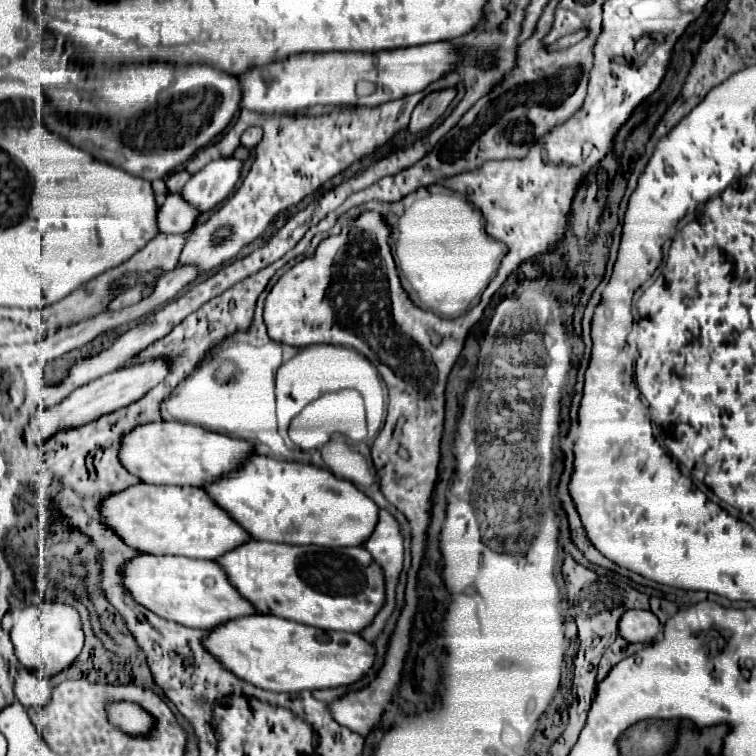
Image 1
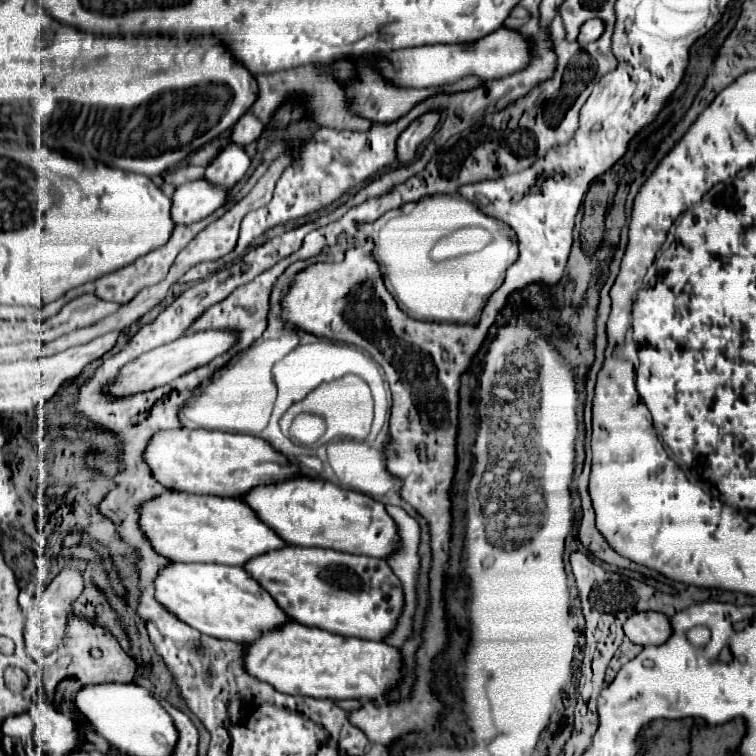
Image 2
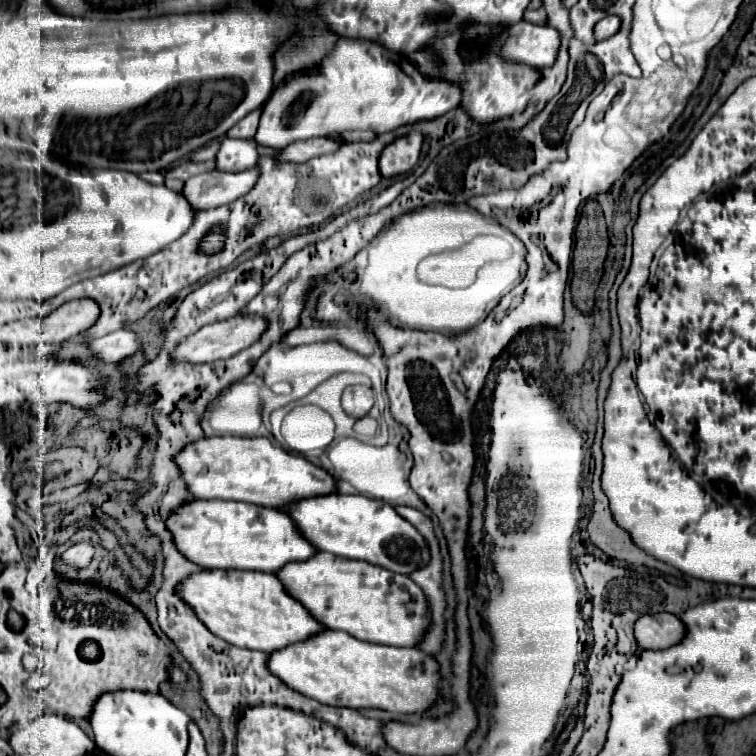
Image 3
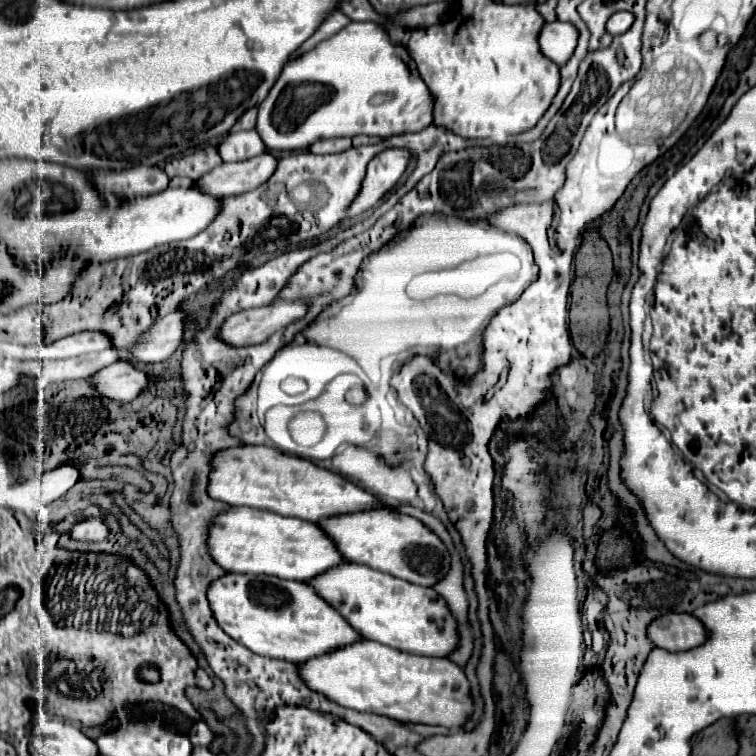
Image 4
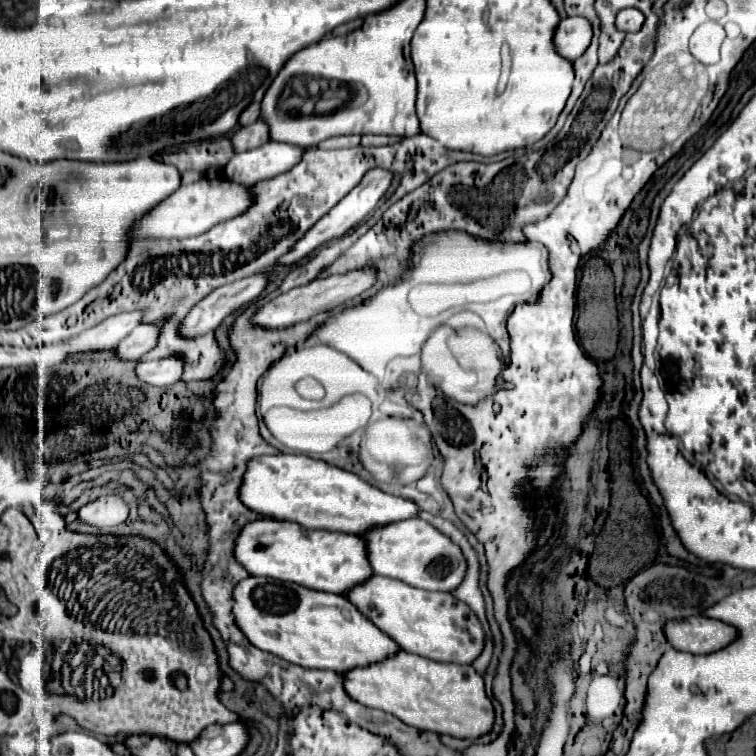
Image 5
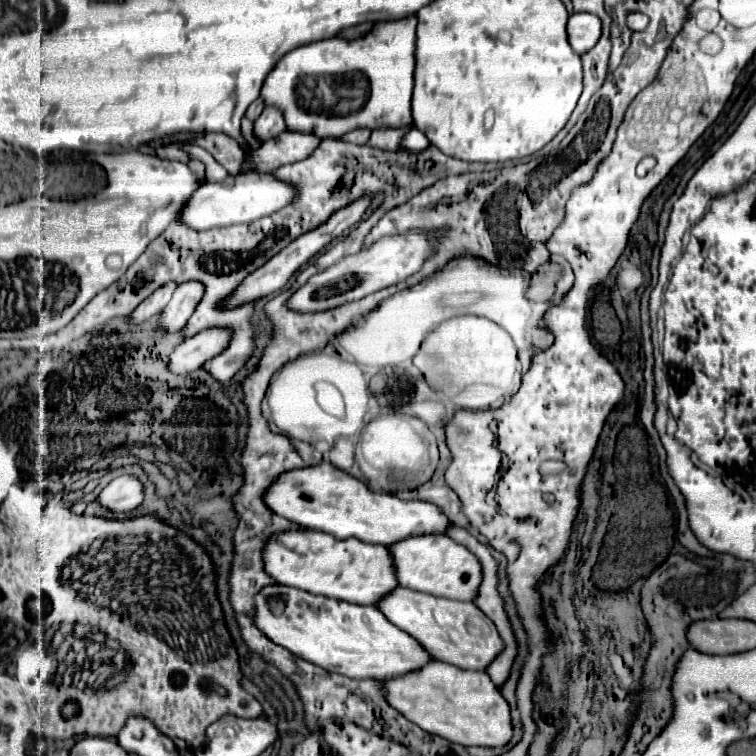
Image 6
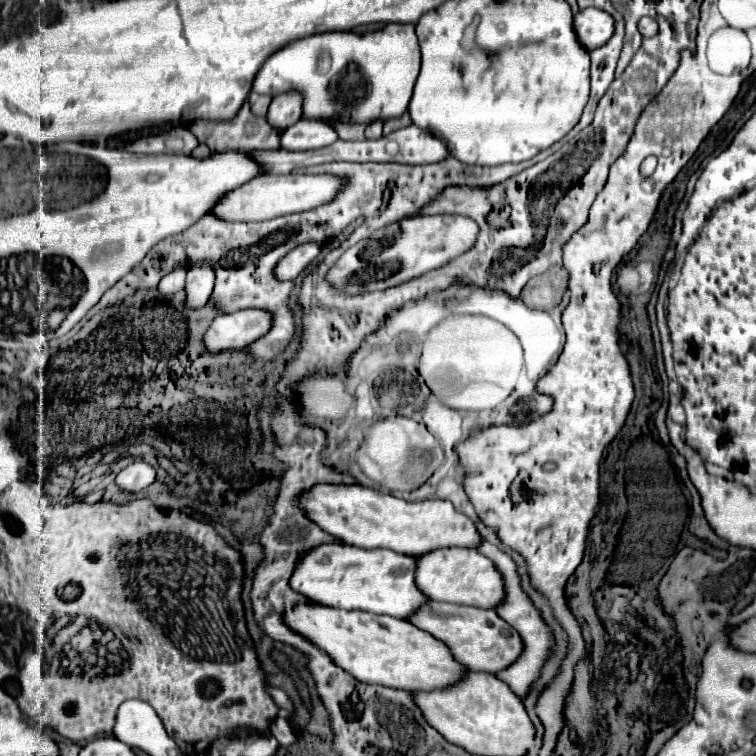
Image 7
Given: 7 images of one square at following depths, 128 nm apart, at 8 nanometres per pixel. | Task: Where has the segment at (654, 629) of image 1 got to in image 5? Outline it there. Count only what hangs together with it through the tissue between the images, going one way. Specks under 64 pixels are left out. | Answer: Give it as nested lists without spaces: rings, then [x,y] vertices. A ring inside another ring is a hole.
[[[688,616],[682,620],[670,620],[664,626],[668,642],[682,652],[712,654],[726,648],[730,640],[736,640],[738,632],[730,624],[712,620],[706,616]]]

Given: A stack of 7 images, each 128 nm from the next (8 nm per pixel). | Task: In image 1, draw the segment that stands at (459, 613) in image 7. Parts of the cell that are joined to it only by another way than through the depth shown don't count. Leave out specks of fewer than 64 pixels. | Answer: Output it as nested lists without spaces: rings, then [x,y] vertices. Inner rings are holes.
[[[250,540],[218,562],[236,590],[262,614],[296,620],[324,630],[362,632],[386,604],[384,570],[366,548],[292,546]]]

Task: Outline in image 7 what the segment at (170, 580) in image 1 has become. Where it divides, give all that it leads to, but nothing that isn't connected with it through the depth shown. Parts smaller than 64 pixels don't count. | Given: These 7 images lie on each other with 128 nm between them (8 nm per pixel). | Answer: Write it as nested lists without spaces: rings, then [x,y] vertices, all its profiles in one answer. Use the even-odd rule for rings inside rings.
[[[298,604],[286,624],[326,650],[332,660],[366,684],[382,684],[406,692],[432,692],[456,684],[468,668],[458,664],[448,644],[432,638],[430,632],[416,628],[412,622],[392,616],[372,616],[372,612],[340,612],[322,604]]]

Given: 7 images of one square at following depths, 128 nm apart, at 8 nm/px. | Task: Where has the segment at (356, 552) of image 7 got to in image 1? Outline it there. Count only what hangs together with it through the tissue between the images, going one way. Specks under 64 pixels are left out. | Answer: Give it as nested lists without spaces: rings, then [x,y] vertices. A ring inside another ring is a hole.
[[[136,484],[102,502],[102,516],[122,540],[146,554],[186,556],[202,560],[218,560],[226,552],[246,544],[252,536],[224,510],[210,500],[206,490],[180,486]]]

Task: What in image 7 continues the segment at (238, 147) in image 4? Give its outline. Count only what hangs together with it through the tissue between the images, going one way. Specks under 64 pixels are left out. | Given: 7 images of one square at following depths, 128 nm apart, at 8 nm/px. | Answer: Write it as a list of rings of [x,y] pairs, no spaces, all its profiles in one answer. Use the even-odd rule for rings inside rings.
[[[284,92],[278,94],[270,108],[268,108],[268,122],[278,128],[278,130],[286,130],[288,126],[296,124],[302,118],[302,94],[300,92]]]

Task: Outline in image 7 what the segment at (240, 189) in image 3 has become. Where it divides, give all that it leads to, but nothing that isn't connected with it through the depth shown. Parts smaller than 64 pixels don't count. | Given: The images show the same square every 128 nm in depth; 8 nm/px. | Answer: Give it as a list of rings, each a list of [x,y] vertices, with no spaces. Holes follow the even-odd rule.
[[[302,118],[282,134],[282,148],[286,150],[316,150],[334,144],[338,138],[332,124],[324,120]]]

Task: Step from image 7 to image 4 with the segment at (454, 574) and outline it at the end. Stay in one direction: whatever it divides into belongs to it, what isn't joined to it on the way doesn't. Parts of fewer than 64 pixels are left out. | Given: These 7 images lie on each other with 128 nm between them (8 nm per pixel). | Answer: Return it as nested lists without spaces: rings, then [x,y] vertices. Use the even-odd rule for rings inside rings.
[[[394,508],[334,516],[330,520],[322,520],[320,528],[324,528],[328,536],[332,536],[342,556],[346,556],[346,560],[352,560],[356,564],[370,566],[390,576],[428,588],[440,582],[448,574],[450,552],[446,544],[432,530],[428,530],[426,524],[422,524],[412,516],[400,514]]]

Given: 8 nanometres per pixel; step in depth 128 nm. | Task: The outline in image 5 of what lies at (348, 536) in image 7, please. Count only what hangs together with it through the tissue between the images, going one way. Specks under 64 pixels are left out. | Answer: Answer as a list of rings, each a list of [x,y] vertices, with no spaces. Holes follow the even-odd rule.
[[[294,454],[260,456],[250,460],[240,488],[240,500],[250,510],[276,520],[292,520],[304,524],[304,528],[352,532],[356,536],[364,536],[372,528],[382,528],[384,524],[418,518],[420,512],[416,502],[386,494],[352,472],[330,466],[324,460]]]

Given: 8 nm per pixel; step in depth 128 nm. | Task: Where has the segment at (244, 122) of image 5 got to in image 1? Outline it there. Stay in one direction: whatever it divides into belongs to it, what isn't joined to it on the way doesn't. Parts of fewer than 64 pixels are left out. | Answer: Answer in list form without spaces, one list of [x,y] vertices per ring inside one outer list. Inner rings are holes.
[[[258,126],[248,128],[248,130],[242,134],[242,138],[240,138],[242,146],[246,146],[246,148],[254,148],[260,140],[262,140],[262,128],[258,128]]]

